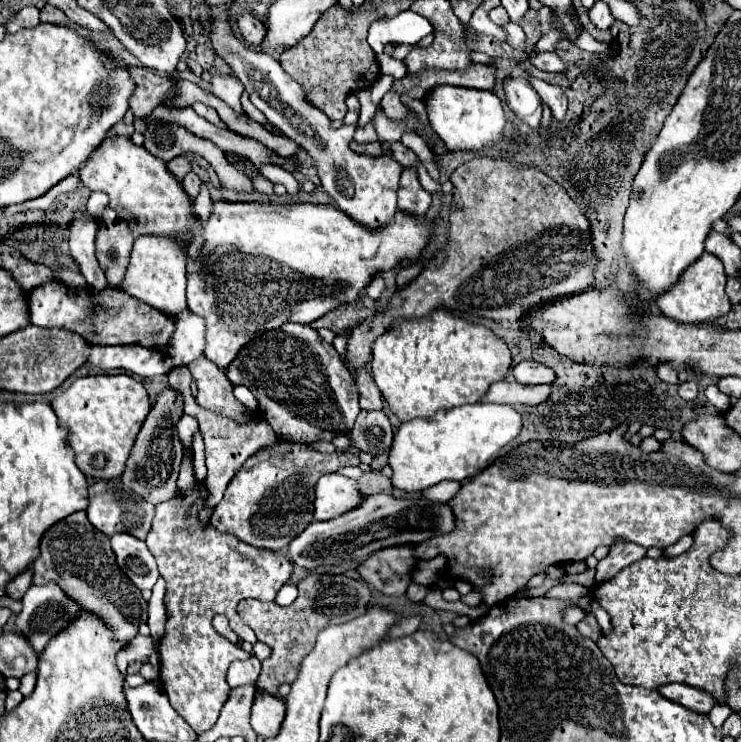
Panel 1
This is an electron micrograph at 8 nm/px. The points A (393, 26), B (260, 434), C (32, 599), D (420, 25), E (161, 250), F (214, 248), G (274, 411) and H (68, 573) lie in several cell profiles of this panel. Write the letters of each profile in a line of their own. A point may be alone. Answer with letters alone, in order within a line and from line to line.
A D
B
C
E
F
G
H

